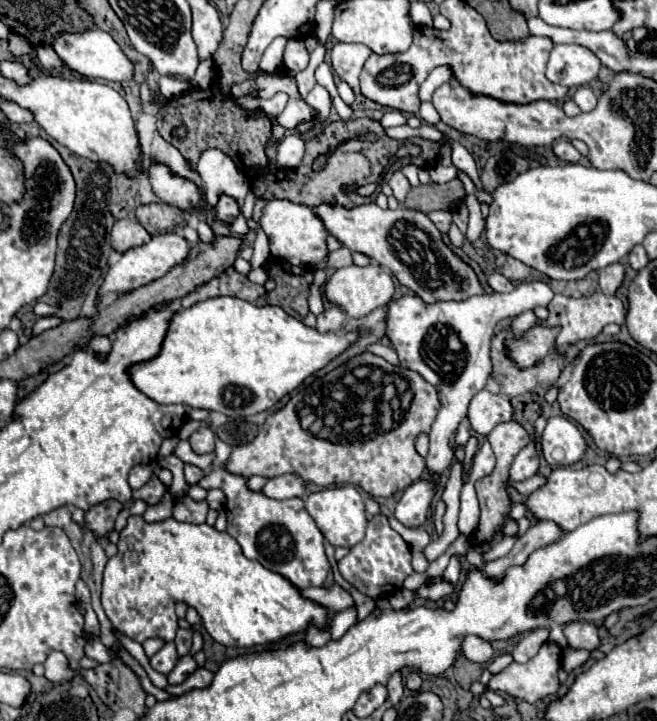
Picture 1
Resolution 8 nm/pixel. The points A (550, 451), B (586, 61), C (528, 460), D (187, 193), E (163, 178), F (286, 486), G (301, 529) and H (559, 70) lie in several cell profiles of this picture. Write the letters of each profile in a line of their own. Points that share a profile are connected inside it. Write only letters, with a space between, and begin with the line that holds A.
A
B H
C
D E
F
G

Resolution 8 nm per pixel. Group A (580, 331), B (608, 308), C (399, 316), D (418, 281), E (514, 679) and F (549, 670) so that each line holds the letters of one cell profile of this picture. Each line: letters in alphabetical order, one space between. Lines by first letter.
A B
C
D
E F

